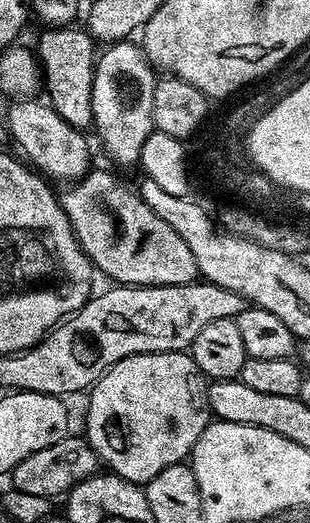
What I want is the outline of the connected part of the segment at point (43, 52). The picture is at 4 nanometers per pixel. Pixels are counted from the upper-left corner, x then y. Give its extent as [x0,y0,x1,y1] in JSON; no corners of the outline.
[35,26,95,130]

